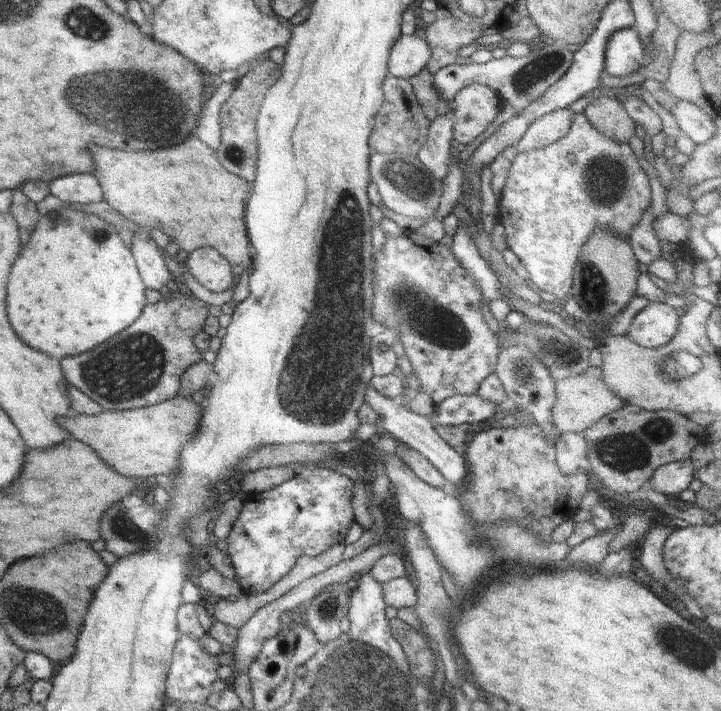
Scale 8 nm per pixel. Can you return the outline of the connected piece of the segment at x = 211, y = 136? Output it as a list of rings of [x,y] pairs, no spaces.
[[[220,82],[218,90],[206,100],[204,108],[200,114],[200,124],[196,126],[196,136],[202,144],[206,144],[208,148],[216,150],[221,143],[221,128],[219,120],[219,112],[222,104],[230,98],[230,94],[234,92],[235,82]]]

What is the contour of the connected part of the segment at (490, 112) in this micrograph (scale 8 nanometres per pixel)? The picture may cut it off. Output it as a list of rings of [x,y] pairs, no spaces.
[[[480,83],[464,86],[454,96],[454,143],[470,144],[494,122],[503,106],[500,96],[492,88]]]

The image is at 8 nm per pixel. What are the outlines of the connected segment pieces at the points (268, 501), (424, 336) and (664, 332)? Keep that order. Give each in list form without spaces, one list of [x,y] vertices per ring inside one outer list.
[[[310,465],[304,467],[300,474],[295,474],[290,480],[272,488],[270,492],[253,493],[248,497],[246,502],[242,502],[242,510],[240,510],[239,519],[236,521],[236,524],[234,524],[228,538],[228,550],[230,560],[236,571],[234,579],[238,581],[238,584],[244,593],[249,594],[250,596],[262,594],[263,592],[270,590],[278,580],[282,580],[282,578],[284,578],[284,576],[294,568],[294,564],[296,564],[296,560],[298,560],[299,556],[320,556],[320,554],[324,554],[328,548],[332,548],[332,546],[336,546],[336,544],[340,544],[340,542],[344,543],[344,538],[347,536],[348,529],[352,526],[352,522],[355,522],[354,511],[352,510],[353,482],[354,481],[346,475],[333,471],[332,469]]]
[[[412,229],[410,234],[402,236],[386,236],[383,250],[382,254],[376,256],[378,282],[373,294],[373,316],[383,330],[394,330],[398,344],[404,347],[405,356],[410,360],[418,390],[429,394],[436,406],[451,396],[476,394],[482,381],[495,372],[501,351],[496,336],[482,316],[480,306],[487,303],[482,298],[480,288],[460,266],[460,260],[456,260],[450,246],[444,242],[434,242],[417,230]]]
[[[652,301],[632,319],[628,338],[635,340],[642,348],[660,348],[672,340],[679,322],[675,308]]]

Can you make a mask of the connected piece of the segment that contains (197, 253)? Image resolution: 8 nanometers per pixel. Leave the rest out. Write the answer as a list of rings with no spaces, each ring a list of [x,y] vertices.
[[[196,248],[190,254],[183,254],[182,260],[188,266],[188,272],[210,292],[227,290],[234,282],[232,265],[214,248]]]

